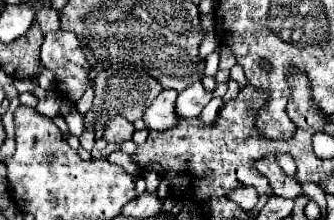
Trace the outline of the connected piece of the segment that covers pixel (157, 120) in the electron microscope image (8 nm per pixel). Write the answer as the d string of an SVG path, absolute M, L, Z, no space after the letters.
M173 89L161 91L161 95L147 109L147 113L143 117L145 123L157 131L165 131L171 125L177 125L179 117L175 115L175 99L177 99L177 91L173 91Z

